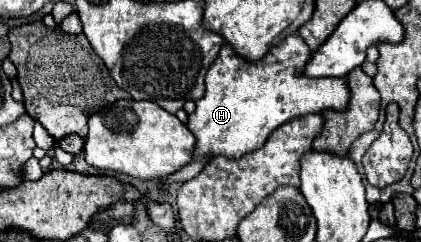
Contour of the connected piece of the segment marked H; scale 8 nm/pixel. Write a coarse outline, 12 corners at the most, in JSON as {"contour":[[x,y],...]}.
{"contour":[[286,37],[256,63],[228,45],[186,123],[194,161],[240,159],[294,117],[344,109],[344,79],[298,75]]}

